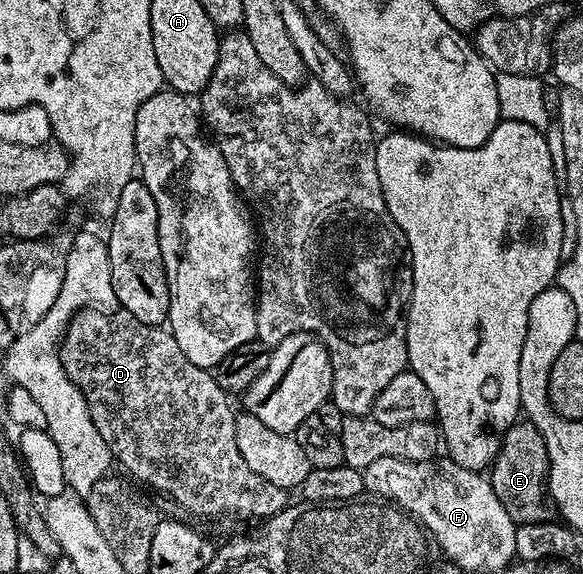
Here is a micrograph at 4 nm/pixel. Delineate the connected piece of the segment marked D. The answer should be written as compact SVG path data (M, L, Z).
M86 308L76 314L65 329L59 349L63 368L84 396L91 420L113 453L116 465L125 466L124 473L130 479L146 482L159 493L174 498L183 509L205 518L238 514L241 518L266 520L290 505L290 491L263 480L263 476L255 476L247 468L247 460L243 460L239 444L235 444L235 409L216 377L191 364L179 352L179 344L175 344L168 329L148 326L124 312L111 313L115 312Z

